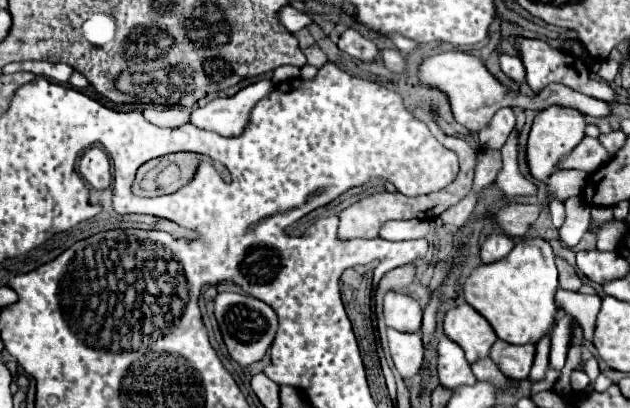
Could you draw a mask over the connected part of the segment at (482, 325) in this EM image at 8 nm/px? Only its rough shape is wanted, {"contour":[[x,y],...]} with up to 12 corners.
{"contour":[[469,304],[443,318],[443,330],[467,362],[489,356],[497,340]]}

